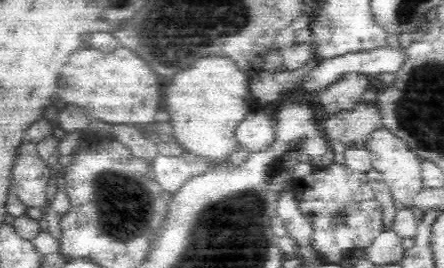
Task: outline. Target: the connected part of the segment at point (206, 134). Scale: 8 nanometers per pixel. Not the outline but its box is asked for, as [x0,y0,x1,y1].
[163,53,256,162]

